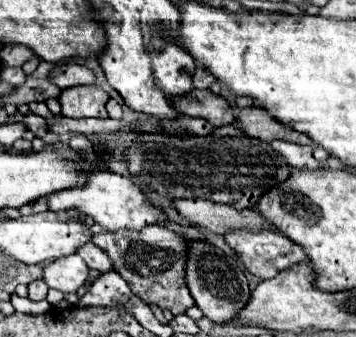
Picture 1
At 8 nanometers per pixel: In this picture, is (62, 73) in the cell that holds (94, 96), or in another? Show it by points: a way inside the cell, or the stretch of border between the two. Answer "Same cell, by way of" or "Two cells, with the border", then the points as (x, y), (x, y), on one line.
Two cells, with the border (62, 91), (65, 88), (72, 88), (73, 86), (91, 85), (96, 83)

